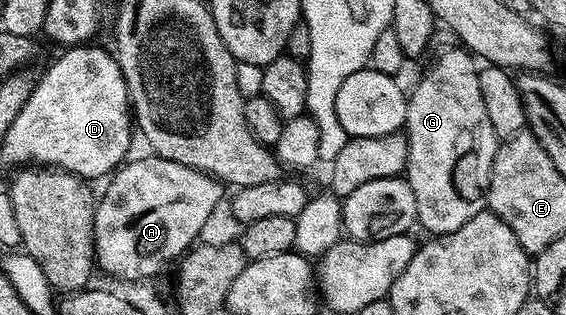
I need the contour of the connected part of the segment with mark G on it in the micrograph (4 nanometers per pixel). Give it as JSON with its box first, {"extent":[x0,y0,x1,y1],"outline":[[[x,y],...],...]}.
{"extent":[404,45,500,236],"outline":[[[453,45],[447,51],[442,51],[434,59],[434,64],[427,69],[422,75],[422,80],[414,87],[414,92],[409,92],[404,108],[406,114],[406,127],[404,123],[404,134],[408,141],[408,161],[406,162],[406,170],[404,178],[412,185],[412,193],[416,193],[416,220],[417,226],[423,227],[424,230],[430,231],[431,236],[447,235],[456,229],[460,229],[460,225],[464,225],[468,221],[472,221],[472,217],[476,217],[476,213],[487,210],[486,190],[490,184],[490,174],[492,173],[492,161],[498,152],[498,144],[500,142],[498,134],[492,129],[492,121],[488,121],[488,109],[484,109],[484,97],[480,97],[480,70],[479,64],[476,62],[475,56],[471,55],[465,47],[461,45]]]}

